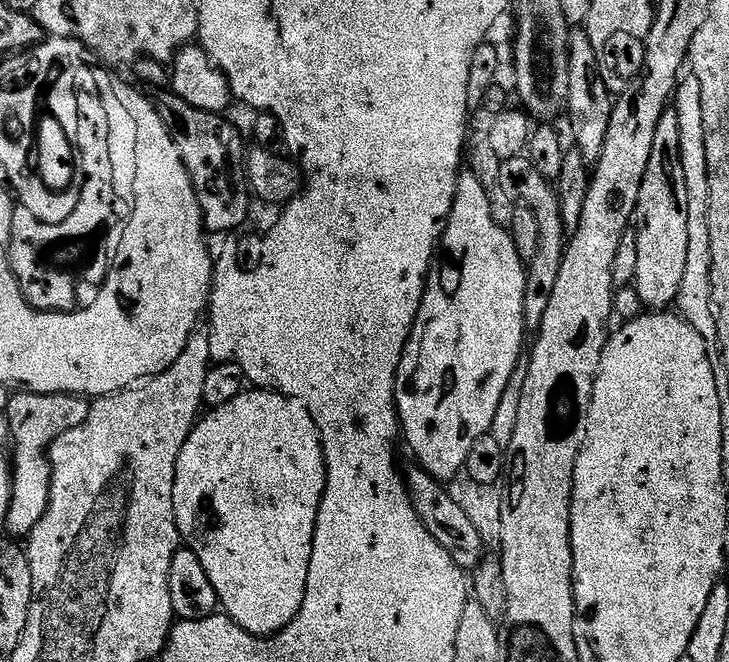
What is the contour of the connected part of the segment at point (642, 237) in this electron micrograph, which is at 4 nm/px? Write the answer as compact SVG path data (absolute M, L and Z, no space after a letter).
M666 110L654 134L650 162L638 190L634 231L638 246L638 270L634 289L648 310L664 310L675 305L682 278L690 266L688 247L692 232L688 229L688 176L684 173L684 156L680 153L682 123L675 111Z

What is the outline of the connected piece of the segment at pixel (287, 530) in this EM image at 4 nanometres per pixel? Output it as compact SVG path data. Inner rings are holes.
M267 390L240 392L238 398L226 402L226 406L205 411L197 419L191 434L186 438L186 446L182 446L182 454L178 454L178 466L174 478L174 514L180 539L194 554L198 554L198 562L202 562L202 570L206 570L206 578L210 578L210 586L214 586L216 599L223 615L229 616L238 626L242 626L242 630L255 636L274 636L298 614L302 606L302 598L306 598L306 578L310 574L310 554L314 542L314 530L318 522L318 506L326 490L327 473L320 429L314 418L301 400L292 400L280 392Z

